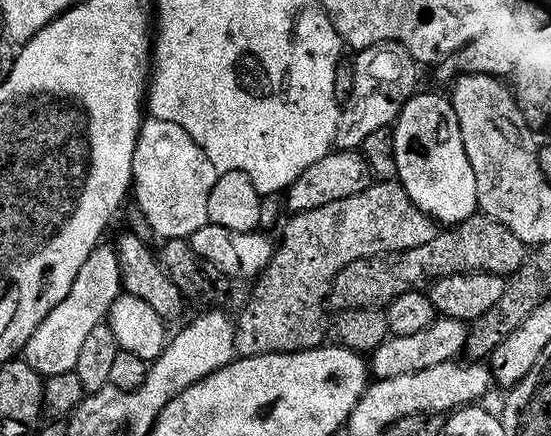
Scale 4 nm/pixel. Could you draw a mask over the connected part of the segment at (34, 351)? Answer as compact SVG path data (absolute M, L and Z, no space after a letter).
M115 247L96 248L94 254L90 254L90 258L86 258L86 266L82 266L82 270L78 270L78 278L74 278L74 286L70 286L70 294L66 294L66 298L62 302L58 302L58 306L54 306L54 310L50 310L46 322L42 322L42 326L38 326L38 330L34 330L30 342L22 353L23 363L27 364L33 372L37 372L41 378L64 376L68 372L75 372L86 338L90 338L90 334L94 334L94 330L105 323L113 302L121 294L120 263Z

